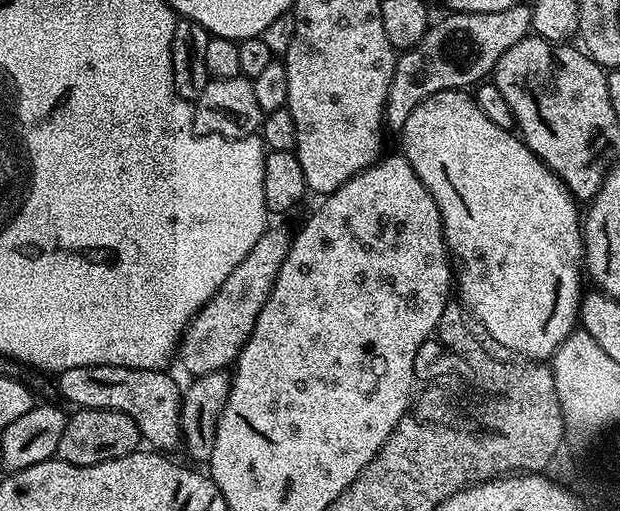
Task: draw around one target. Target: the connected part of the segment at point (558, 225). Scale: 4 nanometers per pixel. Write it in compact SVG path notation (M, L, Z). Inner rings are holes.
M466 90L442 91L433 93L433 97L425 97L413 113L405 121L401 132L403 147L401 154L413 165L417 177L429 189L433 201L437 201L437 209L441 213L443 222L443 236L447 239L447 249L454 266L457 268L457 299L462 303L463 310L476 324L482 326L486 338L493 341L507 343L513 351L527 351L537 361L550 360L555 350L571 336L576 330L577 320L581 315L581 290L579 291L579 271L581 275L581 264L585 259L585 248L583 245L583 233L578 227L581 221L581 213L575 209L576 202L571 193L564 187L563 182L549 170L549 168L535 156L515 131L501 129L501 125L493 125L485 113L477 105L474 94Z

